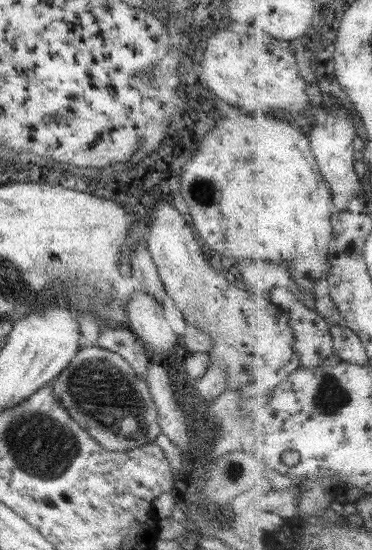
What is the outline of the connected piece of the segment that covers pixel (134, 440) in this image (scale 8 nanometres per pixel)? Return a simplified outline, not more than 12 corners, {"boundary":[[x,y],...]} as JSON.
{"boundary":[[79,348],[54,396],[111,451],[161,433],[149,384],[117,352]]}

